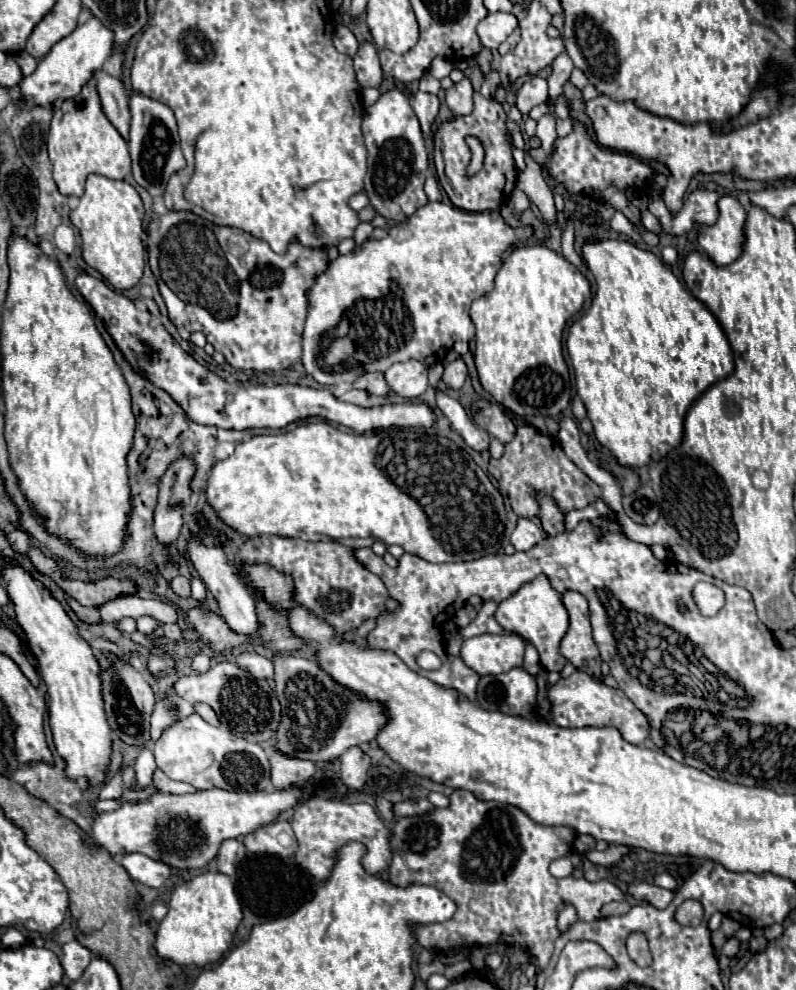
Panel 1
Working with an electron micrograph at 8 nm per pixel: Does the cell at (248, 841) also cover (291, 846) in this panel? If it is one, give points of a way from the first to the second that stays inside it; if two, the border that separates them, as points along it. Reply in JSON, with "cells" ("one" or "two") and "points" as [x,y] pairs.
{"cells":"one","points":[[250,842],[261,842],[281,849]]}

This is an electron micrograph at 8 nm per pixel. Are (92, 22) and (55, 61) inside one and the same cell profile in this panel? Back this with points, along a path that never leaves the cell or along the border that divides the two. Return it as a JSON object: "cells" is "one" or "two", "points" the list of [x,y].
{"cells":"one","points":[[73,54]]}

